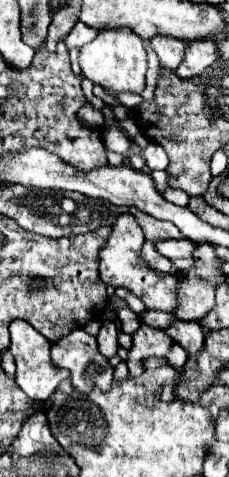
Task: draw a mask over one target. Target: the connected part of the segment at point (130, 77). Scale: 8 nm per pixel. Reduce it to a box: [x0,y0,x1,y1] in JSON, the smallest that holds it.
[79,29,147,93]

